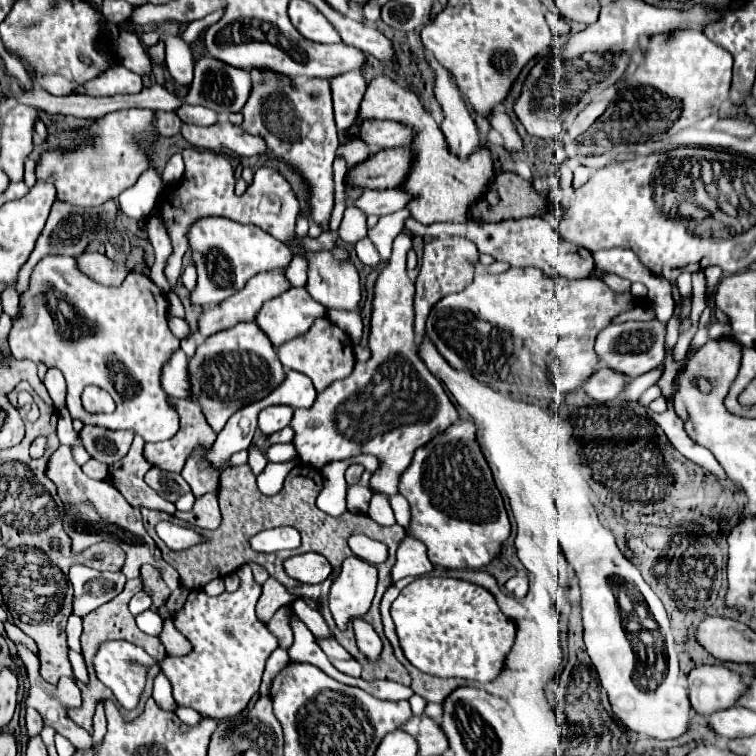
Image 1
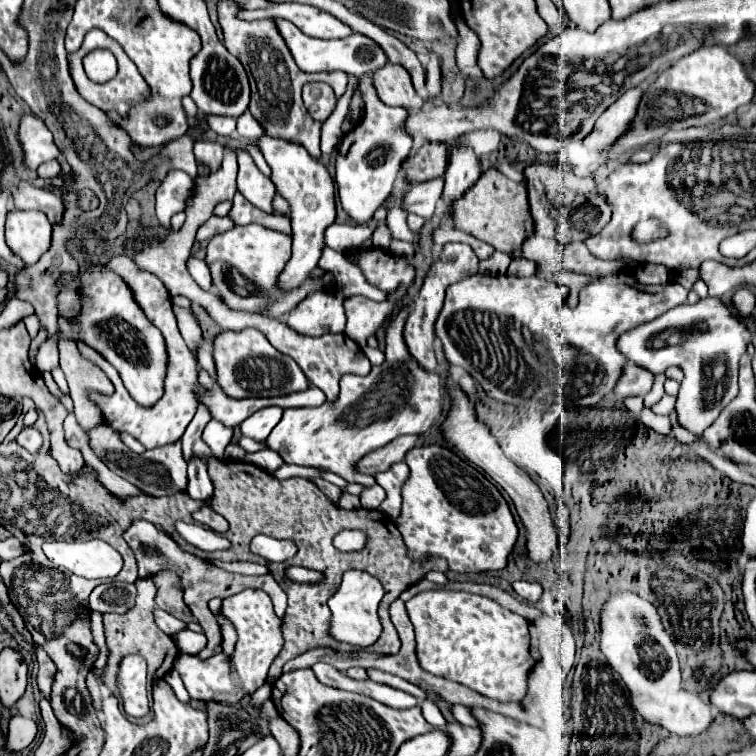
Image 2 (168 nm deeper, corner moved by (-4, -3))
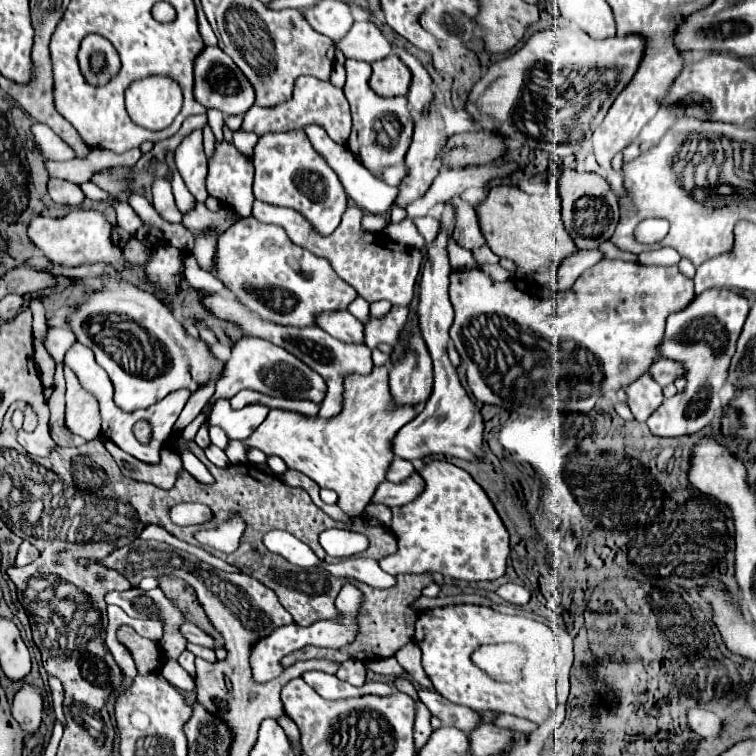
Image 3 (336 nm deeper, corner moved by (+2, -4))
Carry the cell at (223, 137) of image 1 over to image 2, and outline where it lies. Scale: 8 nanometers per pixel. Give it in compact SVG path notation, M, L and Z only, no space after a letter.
M261 136L257 142L257 148L263 152L267 164L273 168L273 184L285 196L291 204L291 224L293 224L293 254L287 266L283 268L277 288L285 288L285 292L299 288L305 278L315 270L317 260L321 256L323 244L323 232L329 224L335 222L335 184L329 176L327 168L319 164L315 158L309 156L309 152L297 144L291 144L287 140Z

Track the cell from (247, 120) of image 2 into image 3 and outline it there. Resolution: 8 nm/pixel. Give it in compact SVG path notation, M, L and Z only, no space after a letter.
M303 75L295 81L291 101L285 101L283 105L275 105L275 107L257 107L257 105L253 105L245 113L241 129L263 135L263 133L303 129L305 125L311 125L311 123L323 127L335 143L347 143L347 137L351 133L351 113L349 113L349 103L345 99L343 89L333 87L329 81L319 81L315 77Z

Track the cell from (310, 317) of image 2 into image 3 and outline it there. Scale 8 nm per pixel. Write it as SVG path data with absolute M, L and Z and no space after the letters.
M323 313L317 317L317 325L345 343L363 343L363 323L351 313Z

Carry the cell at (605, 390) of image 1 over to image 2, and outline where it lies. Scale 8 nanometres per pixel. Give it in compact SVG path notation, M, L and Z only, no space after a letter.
M625 362L625 368L617 380L617 388L613 388L615 396L621 396L621 400L633 396L645 396L651 390L653 374L635 366L633 362Z

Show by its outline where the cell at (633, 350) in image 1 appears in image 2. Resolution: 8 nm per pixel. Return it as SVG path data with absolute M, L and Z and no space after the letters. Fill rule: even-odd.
M705 298L697 304L681 304L663 316L655 318L649 324L641 324L641 328L633 328L633 332L625 332L617 340L617 350L639 368L645 368L653 374L665 372L667 366L679 364L685 372L685 404L675 406L679 424L701 436L709 424L713 424L719 412L737 396L737 362L741 354L747 352L747 344L751 342L751 332L745 322L737 316L731 306L723 304L717 298ZM719 362L725 366L725 376L717 384L715 400L705 402L707 392L707 370L711 364Z

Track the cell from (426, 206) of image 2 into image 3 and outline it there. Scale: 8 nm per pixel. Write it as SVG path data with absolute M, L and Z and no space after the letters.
M489 163L489 165L479 165L479 167L455 167L455 169L441 169L441 173L437 175L437 179L433 181L431 189L417 201L413 201L411 205L407 205L407 217L423 217L429 213L431 207L435 207L437 203L445 203L451 197L460 195L465 201L476 206L485 199L487 190L485 185L493 179L505 179L509 175L513 175L517 171L517 163Z

